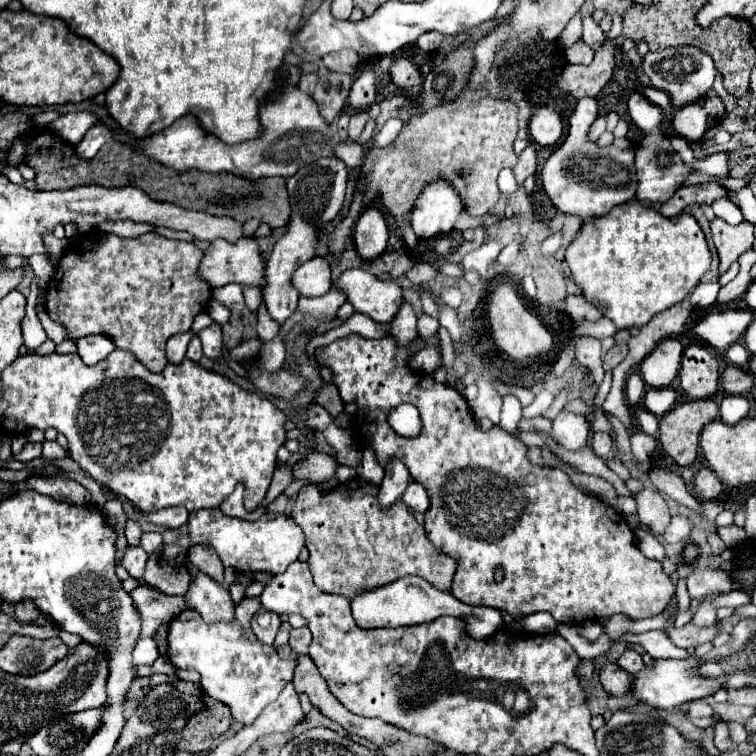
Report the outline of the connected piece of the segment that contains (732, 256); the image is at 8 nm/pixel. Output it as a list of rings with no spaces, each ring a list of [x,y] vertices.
[[[715,218],[711,222],[713,242],[719,254],[719,274],[725,274],[727,268],[753,246],[753,226],[749,222],[741,222],[737,226],[729,226],[727,222]]]

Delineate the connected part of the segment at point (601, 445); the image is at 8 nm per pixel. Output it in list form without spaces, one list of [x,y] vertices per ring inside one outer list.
[[[595,432],[591,446],[593,446],[593,452],[603,460],[607,460],[613,455],[613,441],[610,435],[605,434],[605,432]]]

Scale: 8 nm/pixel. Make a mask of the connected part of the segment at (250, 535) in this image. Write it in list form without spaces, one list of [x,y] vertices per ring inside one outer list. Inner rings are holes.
[[[197,510],[189,514],[189,538],[217,550],[223,566],[239,572],[283,572],[297,560],[305,546],[303,530],[289,516],[263,516],[257,522],[225,516],[221,510]]]

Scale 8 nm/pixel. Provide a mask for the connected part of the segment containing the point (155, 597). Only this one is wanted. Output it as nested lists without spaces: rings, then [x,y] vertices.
[[[147,584],[137,586],[131,592],[131,598],[143,616],[141,636],[151,636],[161,624],[169,624],[177,614],[187,608],[185,598],[163,594],[161,590]]]

